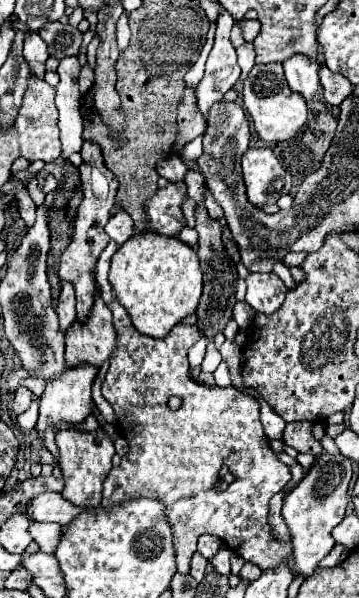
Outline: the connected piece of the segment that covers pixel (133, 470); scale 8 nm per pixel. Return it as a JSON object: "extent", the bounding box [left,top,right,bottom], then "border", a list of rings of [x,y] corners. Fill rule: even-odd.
{"extent":[101,299,291,573],"border":[[[113,299],[111,311],[113,325],[117,329],[117,349],[111,355],[111,365],[103,381],[103,397],[115,409],[121,435],[129,441],[129,453],[105,479],[101,507],[111,507],[113,503],[121,505],[139,497],[163,501],[167,521],[173,529],[175,563],[179,573],[189,573],[189,559],[195,553],[197,537],[203,533],[215,533],[245,561],[255,563],[261,569],[275,569],[281,559],[291,557],[291,545],[279,543],[271,537],[267,527],[267,511],[269,499],[291,481],[291,471],[269,449],[271,445],[259,419],[259,401],[241,393],[233,385],[207,389],[189,377],[187,351],[201,337],[197,325],[179,323],[167,337],[151,339],[137,333],[129,313],[117,303],[117,299]],[[173,395],[183,399],[183,405],[177,411],[171,411],[167,405]]]}

